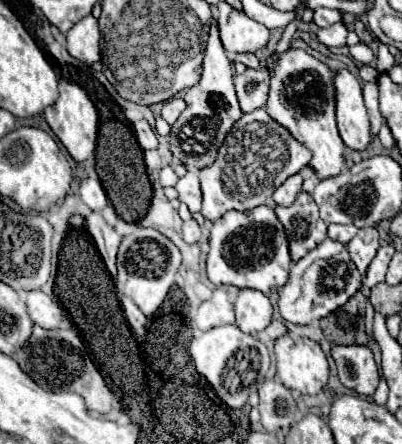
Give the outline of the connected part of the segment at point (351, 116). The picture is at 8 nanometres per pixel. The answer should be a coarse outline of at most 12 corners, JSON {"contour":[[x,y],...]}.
{"contour":[[333,75],[335,115],[343,143],[363,151],[371,143],[359,79]]}

